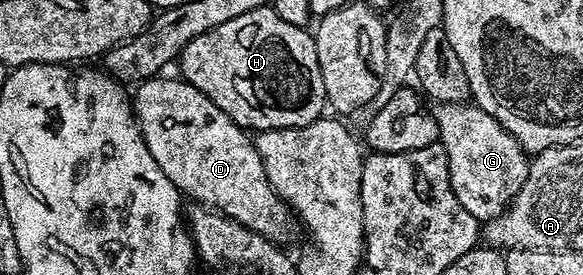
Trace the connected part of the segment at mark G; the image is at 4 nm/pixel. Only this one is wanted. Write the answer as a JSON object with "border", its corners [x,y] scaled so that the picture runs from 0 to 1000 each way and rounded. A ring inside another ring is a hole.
{"border":[[[811,371],[791,378],[746,375],[741,418],[751,462],[751,502],[768,575],[768,633],[775,662],[775,691],[782,720],[789,720],[789,749],[810,778],[823,807],[839,807],[849,789],[870,767],[871,745],[895,680],[909,629],[911,571],[892,531],[892,516],[844,415],[837,415],[828,393]]]}

